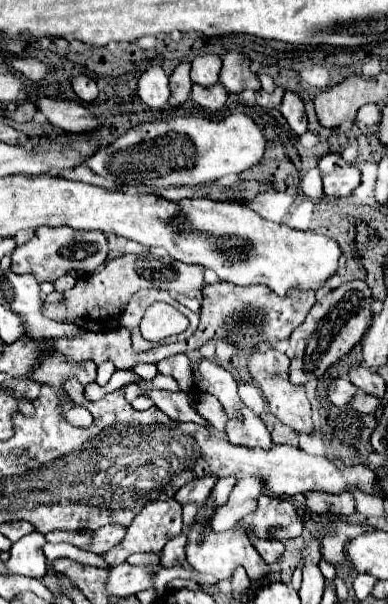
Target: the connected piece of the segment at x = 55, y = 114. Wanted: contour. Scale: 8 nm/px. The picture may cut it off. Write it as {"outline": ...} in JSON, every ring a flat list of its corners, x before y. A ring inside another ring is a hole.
{"outline":[[43,97,37,101,37,107,55,127,61,127,67,133,89,133,101,127,95,115,75,101]]}

